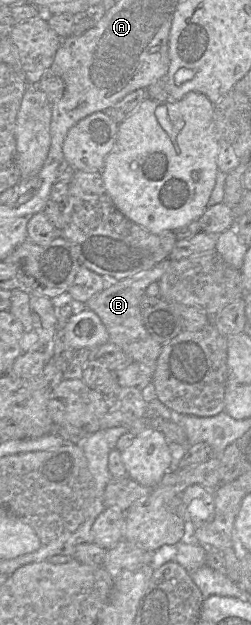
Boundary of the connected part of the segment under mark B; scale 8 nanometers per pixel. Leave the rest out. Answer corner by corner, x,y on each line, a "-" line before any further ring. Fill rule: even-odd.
168,258
138,275
109,283
85,304
85,307
94,311
105,325
109,334
109,342
119,346
134,362
148,367
152,371
152,376
162,345
156,342
146,330
140,303
146,294
147,287
153,282
159,282
171,262
172,260

